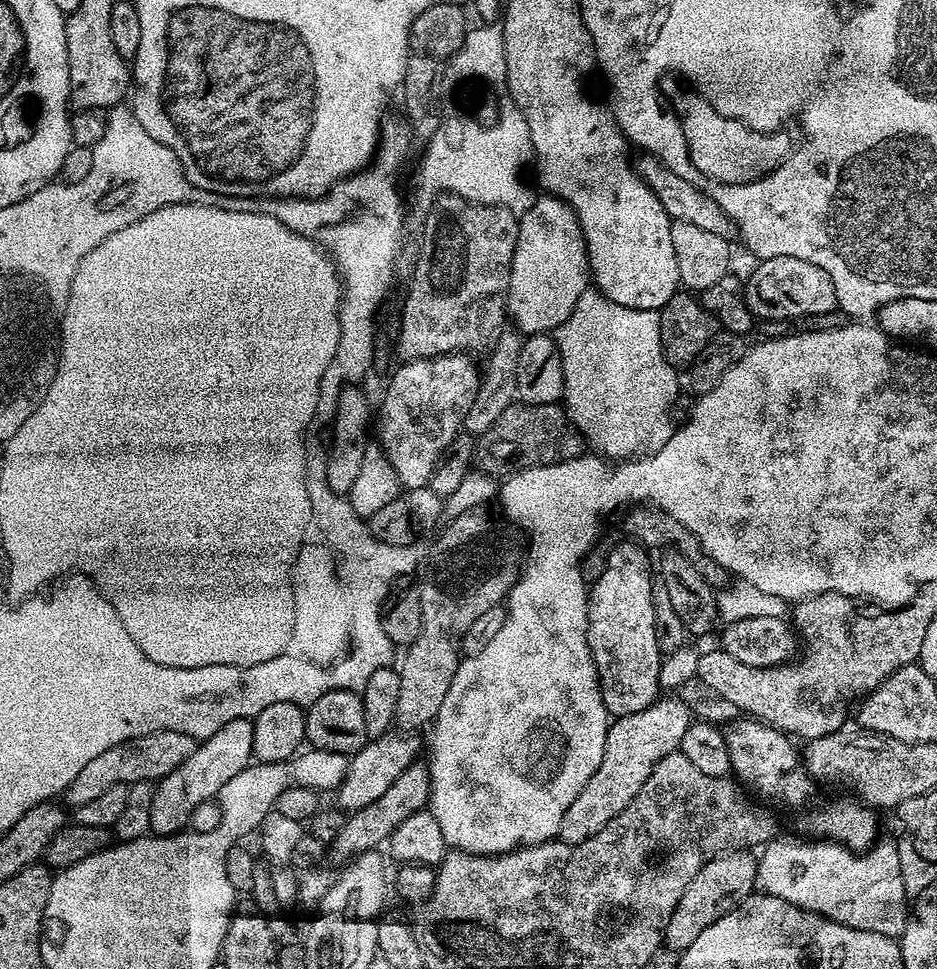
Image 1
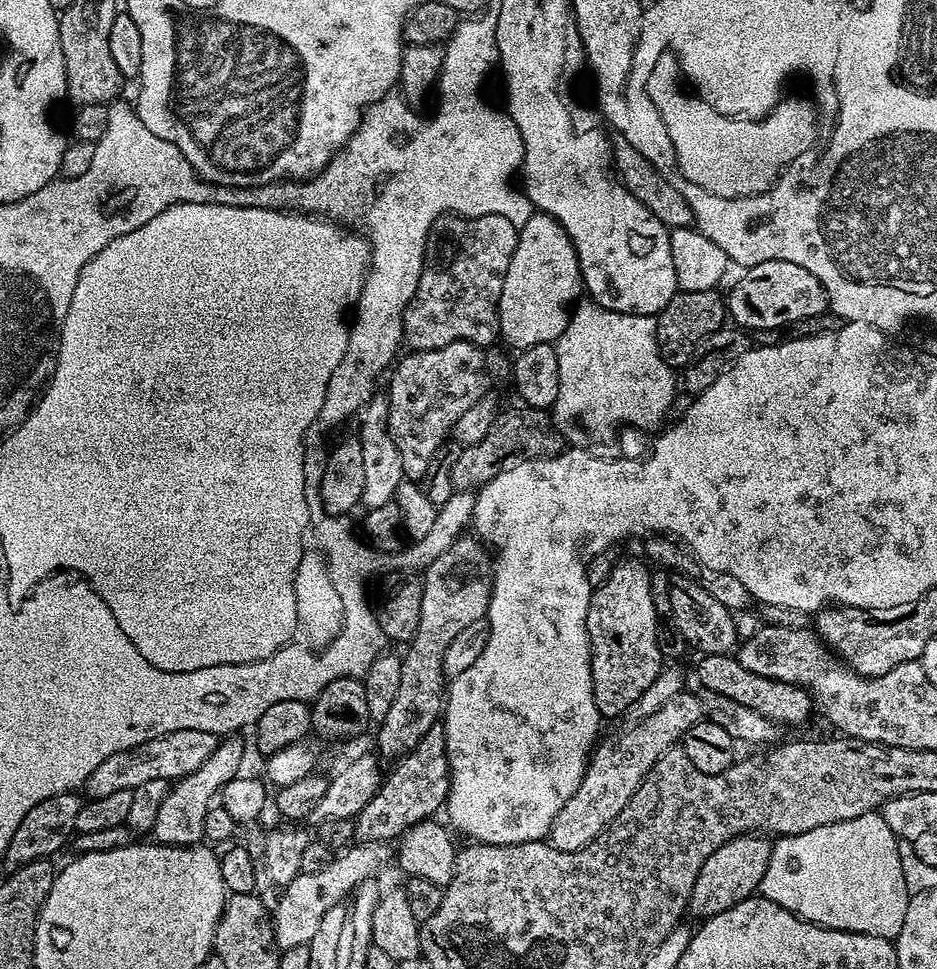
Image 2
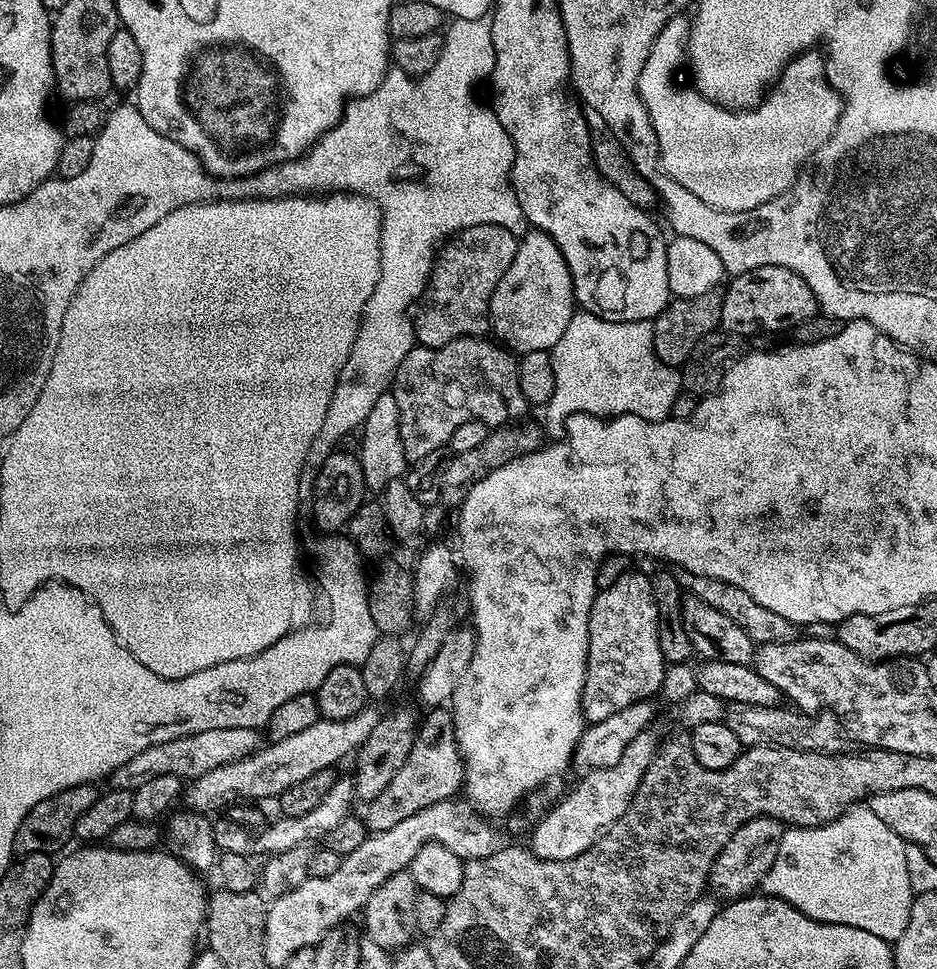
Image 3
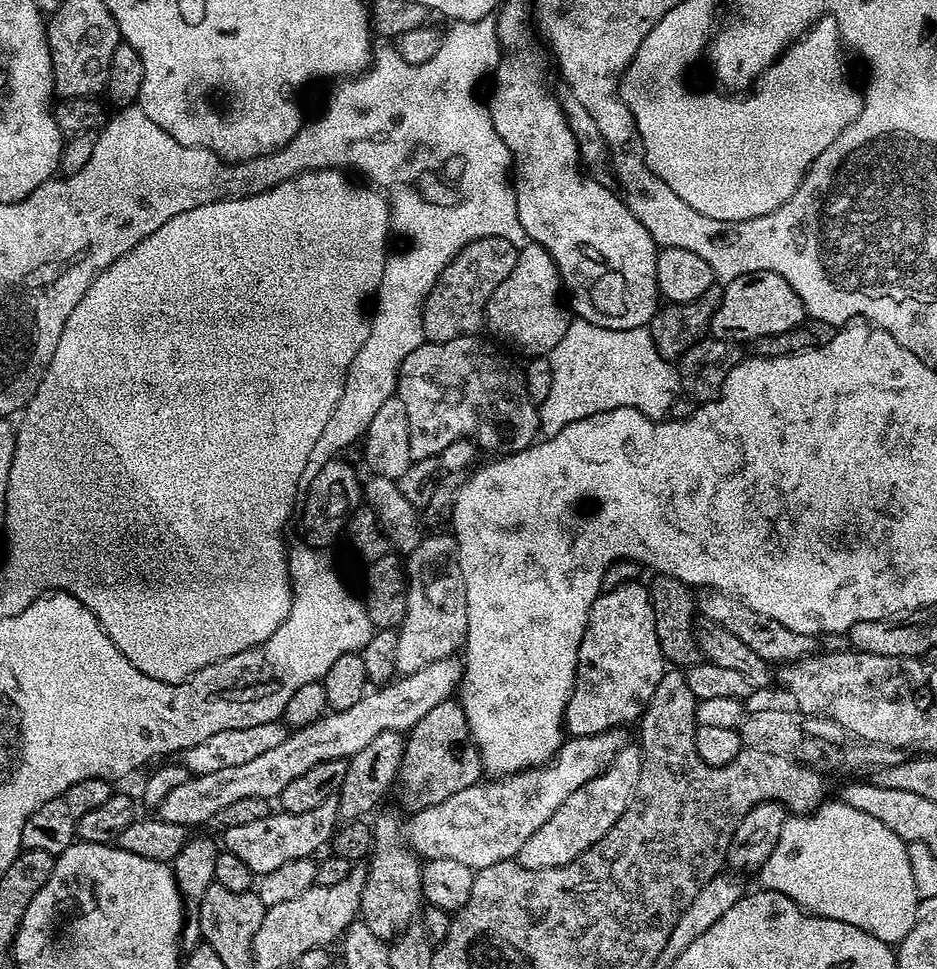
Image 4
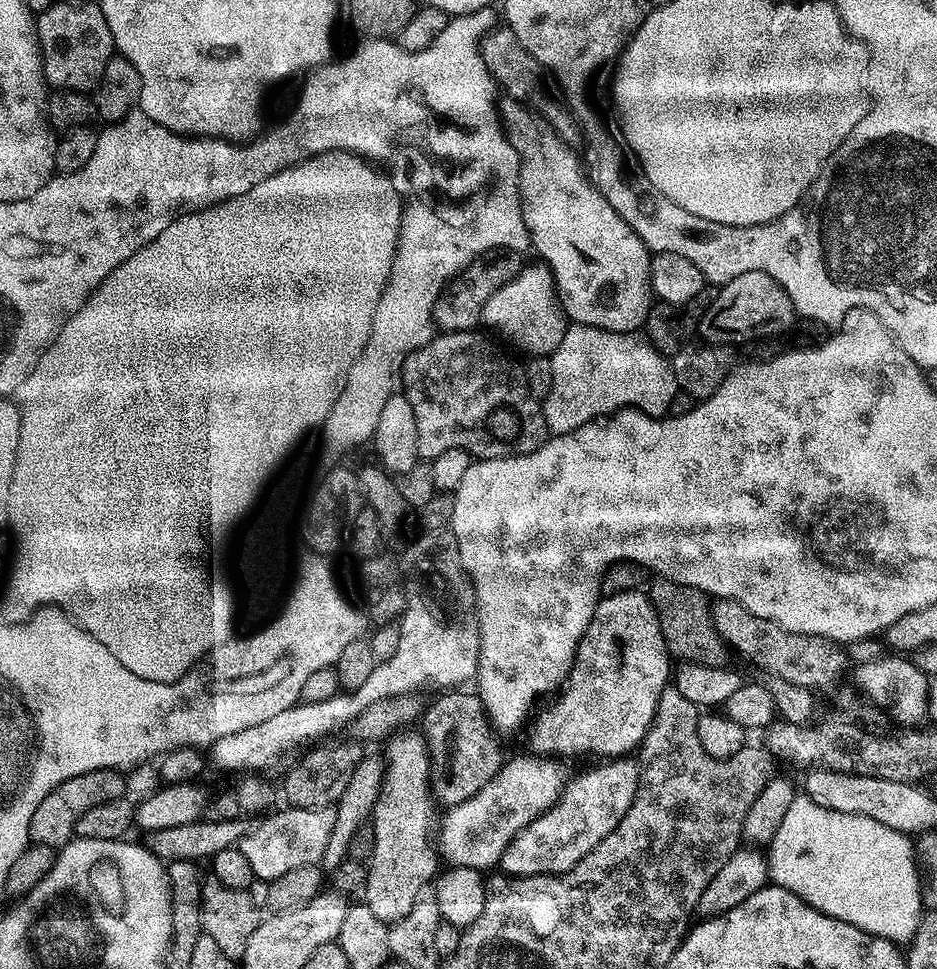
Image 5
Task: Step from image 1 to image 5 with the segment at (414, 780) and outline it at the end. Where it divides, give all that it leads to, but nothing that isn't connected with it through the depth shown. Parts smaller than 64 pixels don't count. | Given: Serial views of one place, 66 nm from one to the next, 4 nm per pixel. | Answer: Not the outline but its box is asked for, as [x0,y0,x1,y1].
[422,690,502,806]

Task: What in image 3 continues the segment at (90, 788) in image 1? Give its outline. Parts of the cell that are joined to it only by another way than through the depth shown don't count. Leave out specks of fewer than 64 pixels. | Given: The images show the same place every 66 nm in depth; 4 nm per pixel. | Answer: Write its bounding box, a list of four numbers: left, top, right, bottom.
[110,728,261,790]

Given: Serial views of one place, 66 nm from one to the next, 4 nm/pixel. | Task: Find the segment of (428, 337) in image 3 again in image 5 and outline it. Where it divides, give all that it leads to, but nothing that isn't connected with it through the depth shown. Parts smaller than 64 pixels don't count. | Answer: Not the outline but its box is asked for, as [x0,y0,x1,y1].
[432,250,522,333]

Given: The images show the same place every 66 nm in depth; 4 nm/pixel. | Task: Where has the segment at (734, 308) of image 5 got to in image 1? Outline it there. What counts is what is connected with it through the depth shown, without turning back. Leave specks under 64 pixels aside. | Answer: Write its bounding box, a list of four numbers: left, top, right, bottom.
[742,256,837,322]

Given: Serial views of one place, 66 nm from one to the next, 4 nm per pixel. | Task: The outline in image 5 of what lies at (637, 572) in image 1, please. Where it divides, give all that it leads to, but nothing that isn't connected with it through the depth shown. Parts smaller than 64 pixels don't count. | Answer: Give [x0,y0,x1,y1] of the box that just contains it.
[531,591,670,758]

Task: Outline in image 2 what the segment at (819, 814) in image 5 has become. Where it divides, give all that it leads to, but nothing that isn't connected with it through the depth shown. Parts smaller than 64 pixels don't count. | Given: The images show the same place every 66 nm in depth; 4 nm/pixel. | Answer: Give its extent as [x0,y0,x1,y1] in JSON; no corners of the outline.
[758,811,909,941]

